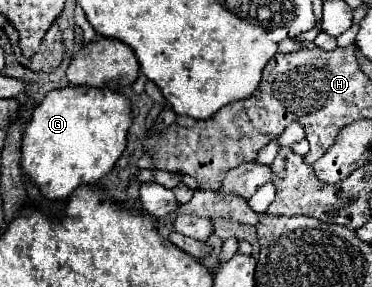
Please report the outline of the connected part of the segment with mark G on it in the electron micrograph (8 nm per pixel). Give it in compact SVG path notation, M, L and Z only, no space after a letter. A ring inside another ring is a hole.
M64 87L50 91L44 101L34 109L32 119L28 121L22 137L22 153L20 153L20 169L26 179L30 179L38 191L50 199L66 199L82 185L94 185L102 177L110 173L118 157L126 147L126 133L132 123L130 101L106 87Z

